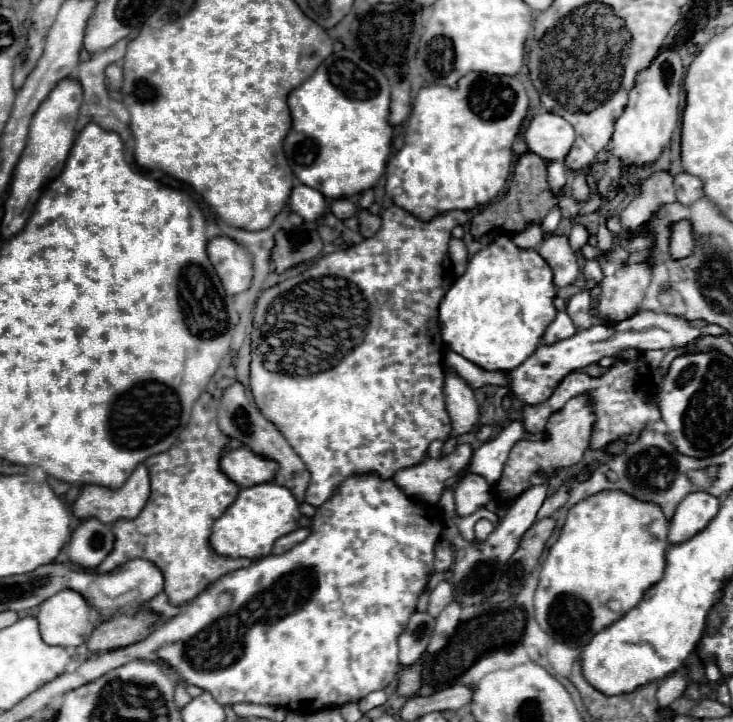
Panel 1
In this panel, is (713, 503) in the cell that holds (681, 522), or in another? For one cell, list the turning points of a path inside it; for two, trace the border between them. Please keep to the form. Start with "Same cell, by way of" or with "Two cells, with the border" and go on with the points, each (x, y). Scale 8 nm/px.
Same cell, by way of (688, 508), (706, 512)

